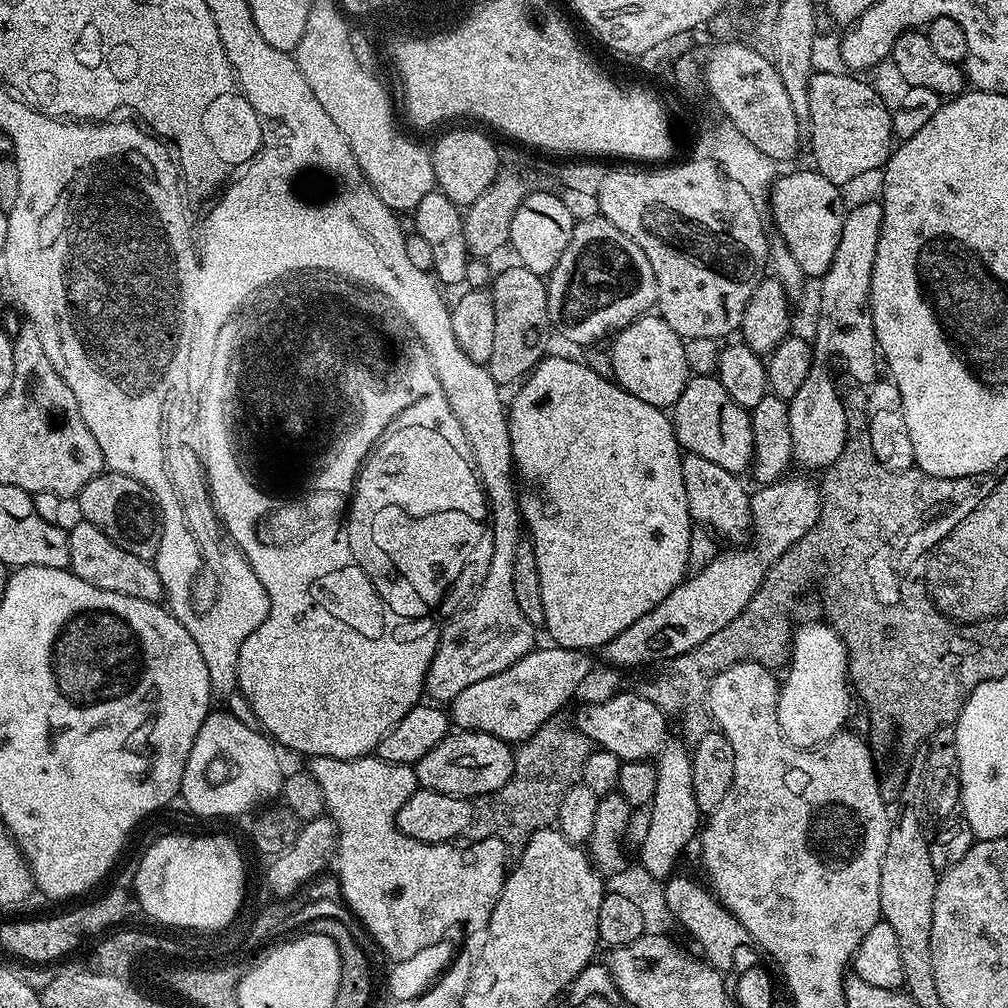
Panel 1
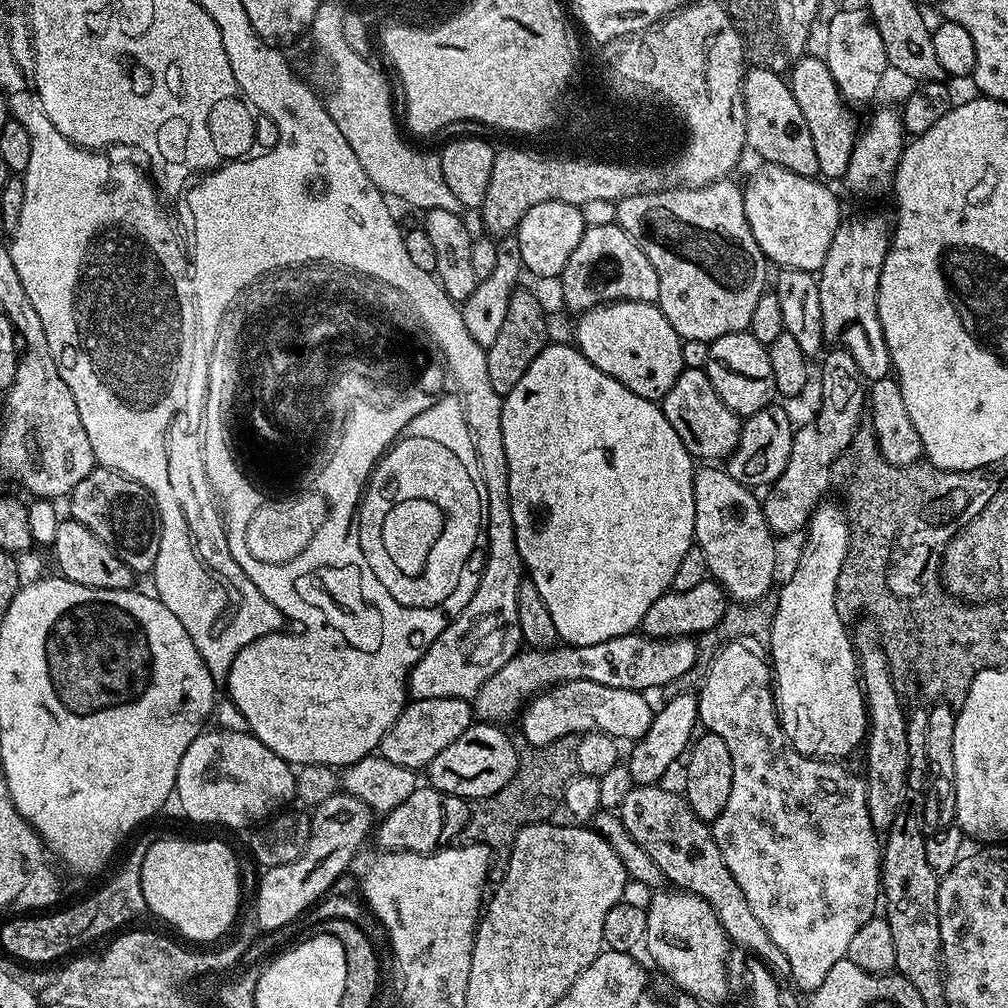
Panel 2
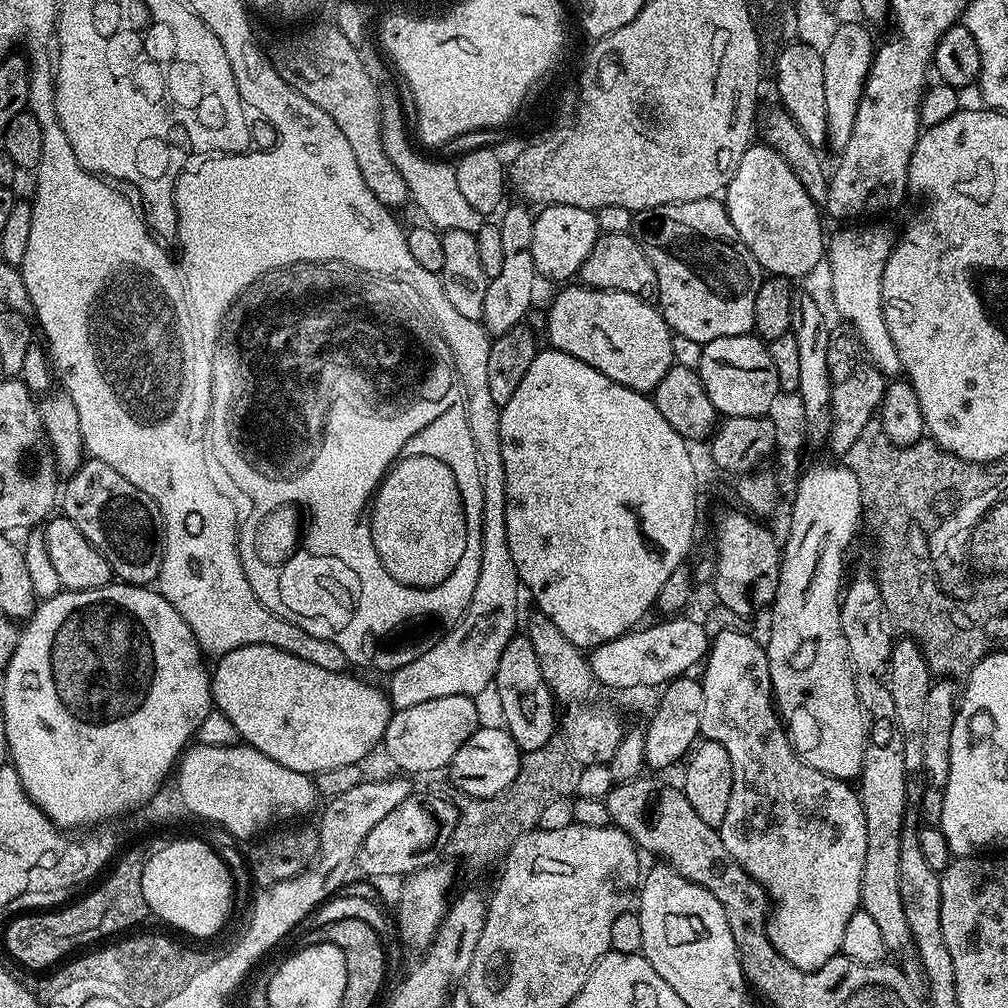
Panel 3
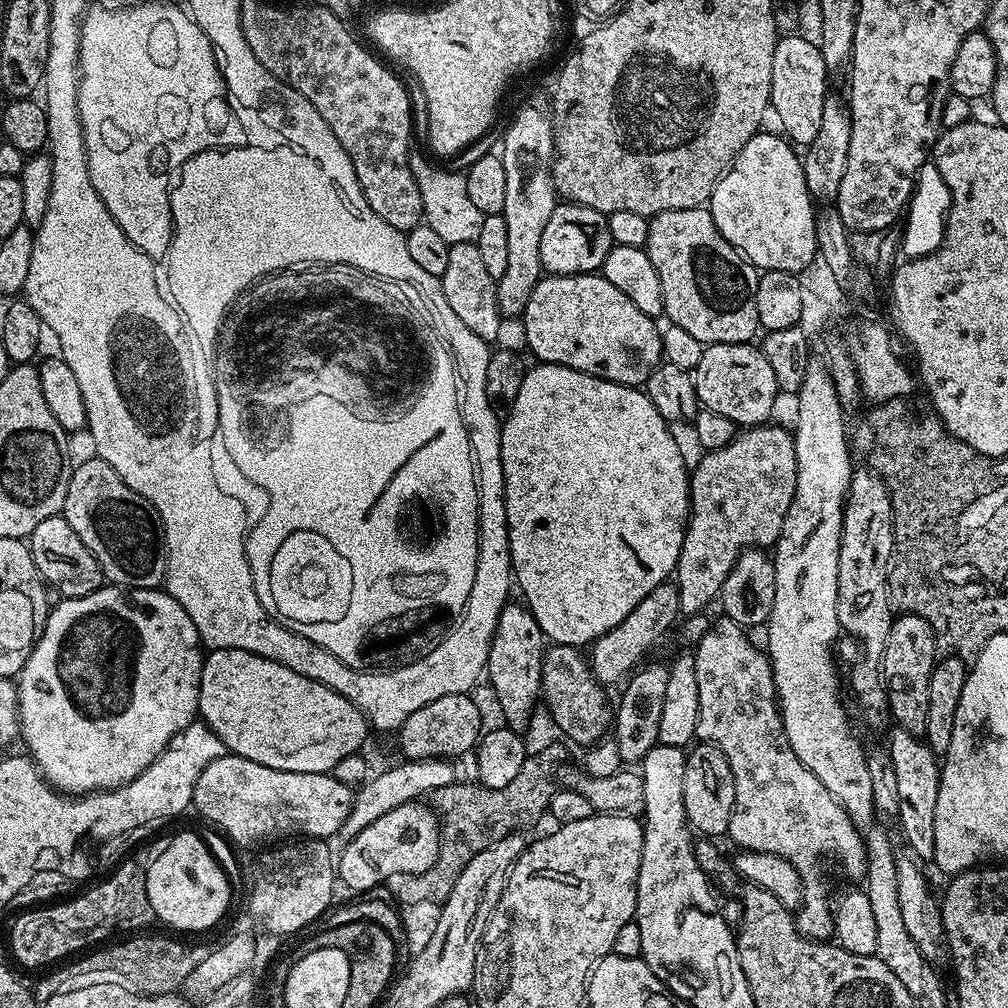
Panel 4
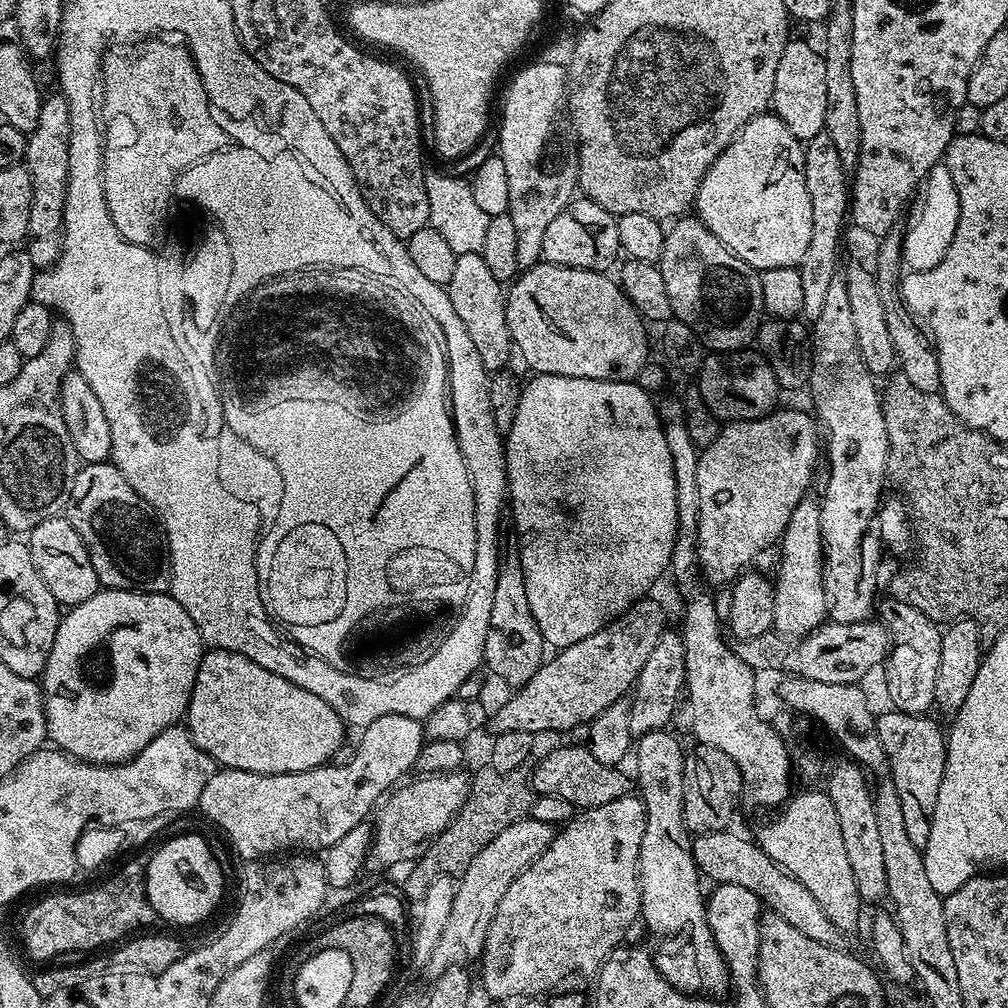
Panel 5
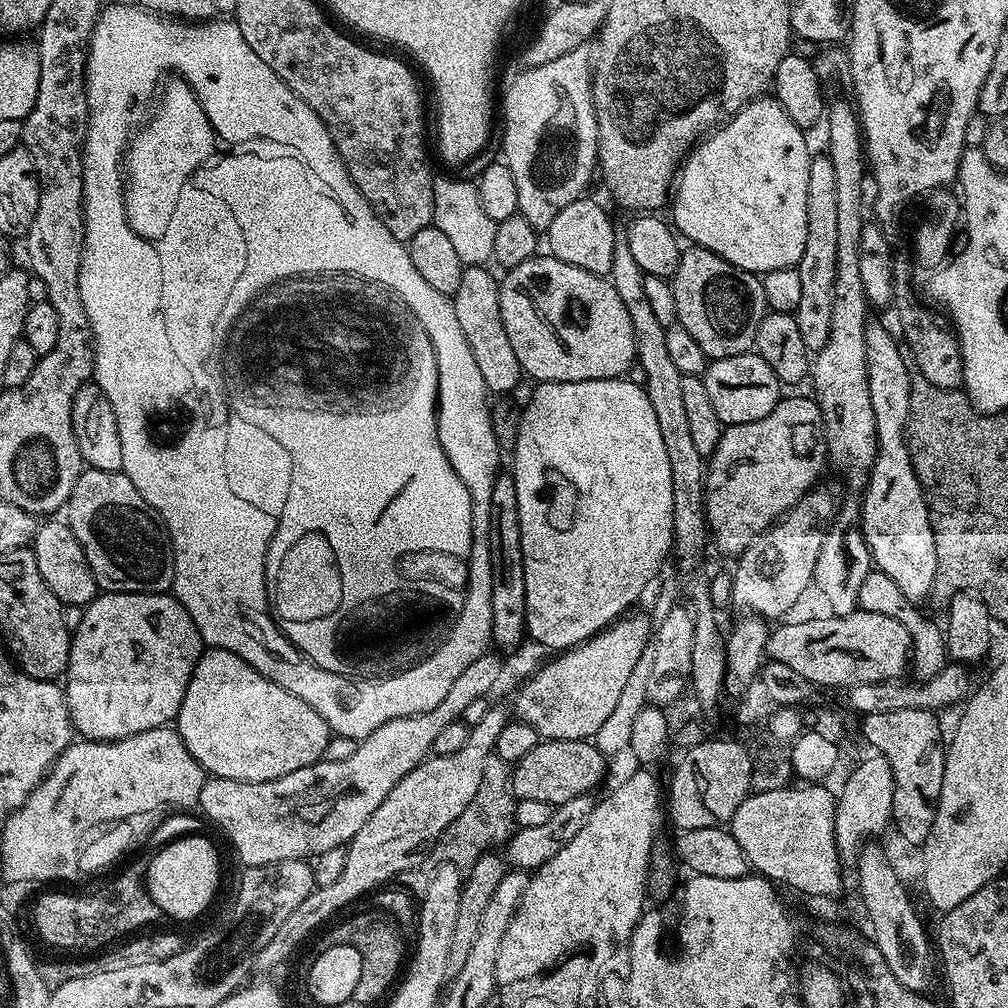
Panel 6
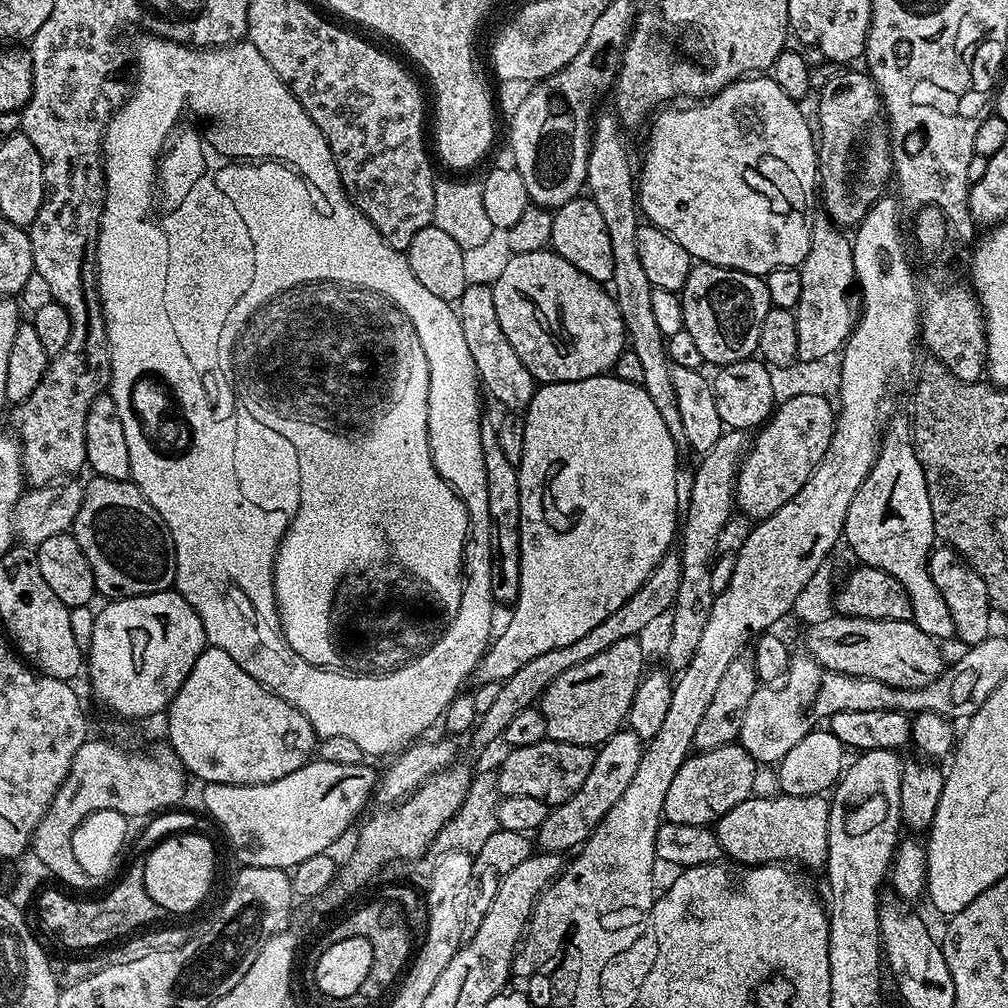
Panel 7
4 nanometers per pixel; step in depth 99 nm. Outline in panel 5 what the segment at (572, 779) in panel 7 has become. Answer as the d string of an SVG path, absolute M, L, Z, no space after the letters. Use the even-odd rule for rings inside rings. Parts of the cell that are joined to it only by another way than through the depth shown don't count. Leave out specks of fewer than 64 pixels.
M568 744L565 748L552 748L540 761L535 761L536 769L530 775L532 791L536 796L554 794L558 798L566 798L577 809L606 806L606 802L614 802L618 798L629 795L634 788L631 775L623 772L623 767L612 767L598 762L587 746L580 748L576 744Z

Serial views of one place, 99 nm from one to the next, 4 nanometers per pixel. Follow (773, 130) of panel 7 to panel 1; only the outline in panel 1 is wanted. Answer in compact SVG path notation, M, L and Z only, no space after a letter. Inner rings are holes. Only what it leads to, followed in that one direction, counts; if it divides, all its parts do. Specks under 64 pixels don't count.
M815 170L792 172L784 177L781 175L771 187L771 223L780 231L790 254L794 254L798 266L802 266L805 277L823 277L834 262L846 213L846 205L844 206L840 192L837 184Z

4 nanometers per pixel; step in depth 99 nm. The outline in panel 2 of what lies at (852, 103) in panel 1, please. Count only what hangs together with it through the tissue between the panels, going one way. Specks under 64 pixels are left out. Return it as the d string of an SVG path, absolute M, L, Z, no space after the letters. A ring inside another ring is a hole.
M804 54L791 65L786 79L794 94L794 102L798 102L802 110L802 118L806 118L810 138L814 141L814 154L818 154L820 176L829 181L839 181L846 174L846 166L850 166L850 154L856 145L858 124L856 128L855 118L847 112L849 109L830 74L830 66L819 55Z

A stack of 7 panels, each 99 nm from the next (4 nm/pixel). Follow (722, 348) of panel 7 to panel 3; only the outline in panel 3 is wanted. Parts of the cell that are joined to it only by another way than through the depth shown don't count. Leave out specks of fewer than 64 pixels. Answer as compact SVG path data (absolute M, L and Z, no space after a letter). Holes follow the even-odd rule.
M698 198L694 202L678 202L647 208L632 217L631 235L643 248L656 275L655 295L660 295L658 307L675 335L694 338L699 344L714 342L714 338L747 336L754 329L754 298L758 298L762 269L740 240L738 230L728 217L723 199Z

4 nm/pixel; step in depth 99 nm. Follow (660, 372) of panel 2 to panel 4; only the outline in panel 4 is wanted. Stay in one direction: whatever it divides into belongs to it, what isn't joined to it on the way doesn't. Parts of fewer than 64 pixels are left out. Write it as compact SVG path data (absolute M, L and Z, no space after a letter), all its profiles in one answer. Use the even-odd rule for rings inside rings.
M602 274L586 276L553 276L545 275L535 286L534 294L530 294L530 302L526 302L526 310L522 317L524 323L524 340L528 348L537 357L537 361L545 364L557 364L597 376L610 382L647 385L650 374L662 363L661 329L656 328L657 321L653 317L642 314L618 286L606 282Z

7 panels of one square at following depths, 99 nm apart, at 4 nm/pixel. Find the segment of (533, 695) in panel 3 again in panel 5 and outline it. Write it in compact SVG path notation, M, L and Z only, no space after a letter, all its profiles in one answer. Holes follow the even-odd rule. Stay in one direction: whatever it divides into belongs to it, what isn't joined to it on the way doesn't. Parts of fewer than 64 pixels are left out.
M505 543L498 557L498 578L494 582L494 606L490 606L490 626L486 626L483 667L511 686L530 682L546 659L546 645L534 622L530 601L526 599L526 578L522 574L520 549Z

